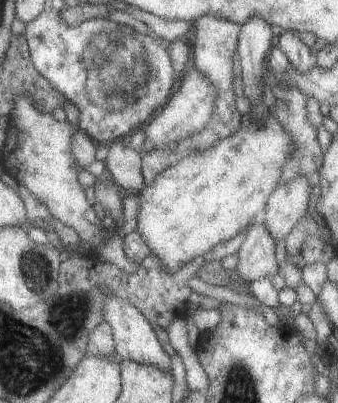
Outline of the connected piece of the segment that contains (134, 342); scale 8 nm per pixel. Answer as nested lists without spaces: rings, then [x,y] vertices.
[[[104,293],[104,303],[102,308],[104,322],[113,331],[113,345],[115,345],[115,355],[120,360],[129,359],[138,363],[151,363],[154,367],[159,367],[163,371],[170,371],[171,357],[165,353],[165,349],[159,343],[154,329],[149,321],[126,300]]]

